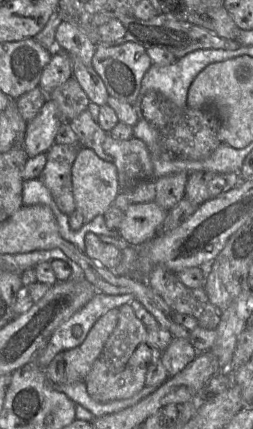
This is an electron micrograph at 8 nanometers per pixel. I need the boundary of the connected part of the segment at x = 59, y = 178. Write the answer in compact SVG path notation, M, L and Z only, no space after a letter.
M54 143L46 152L46 164L38 179L49 189L61 212L70 215L76 210L72 191L72 166L81 145Z

